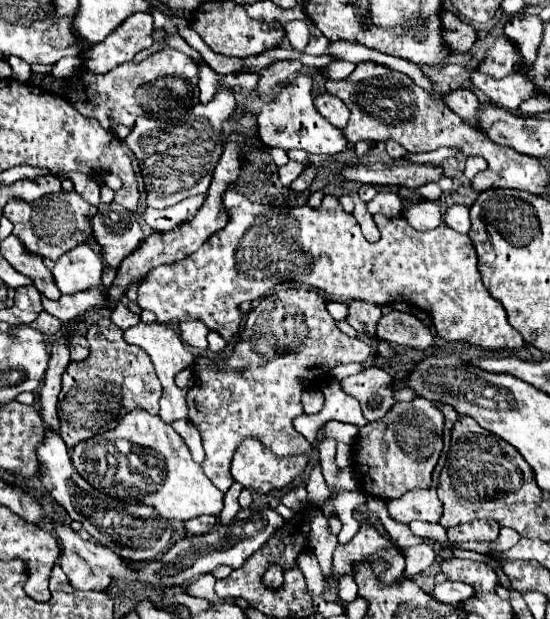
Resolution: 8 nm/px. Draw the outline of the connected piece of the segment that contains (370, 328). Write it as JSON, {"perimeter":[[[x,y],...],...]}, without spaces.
{"perimeter":[[[353,300],[347,304],[347,322],[357,332],[367,334],[369,338],[375,336],[379,318],[381,318],[381,308],[377,304],[365,304],[361,300]]]}

